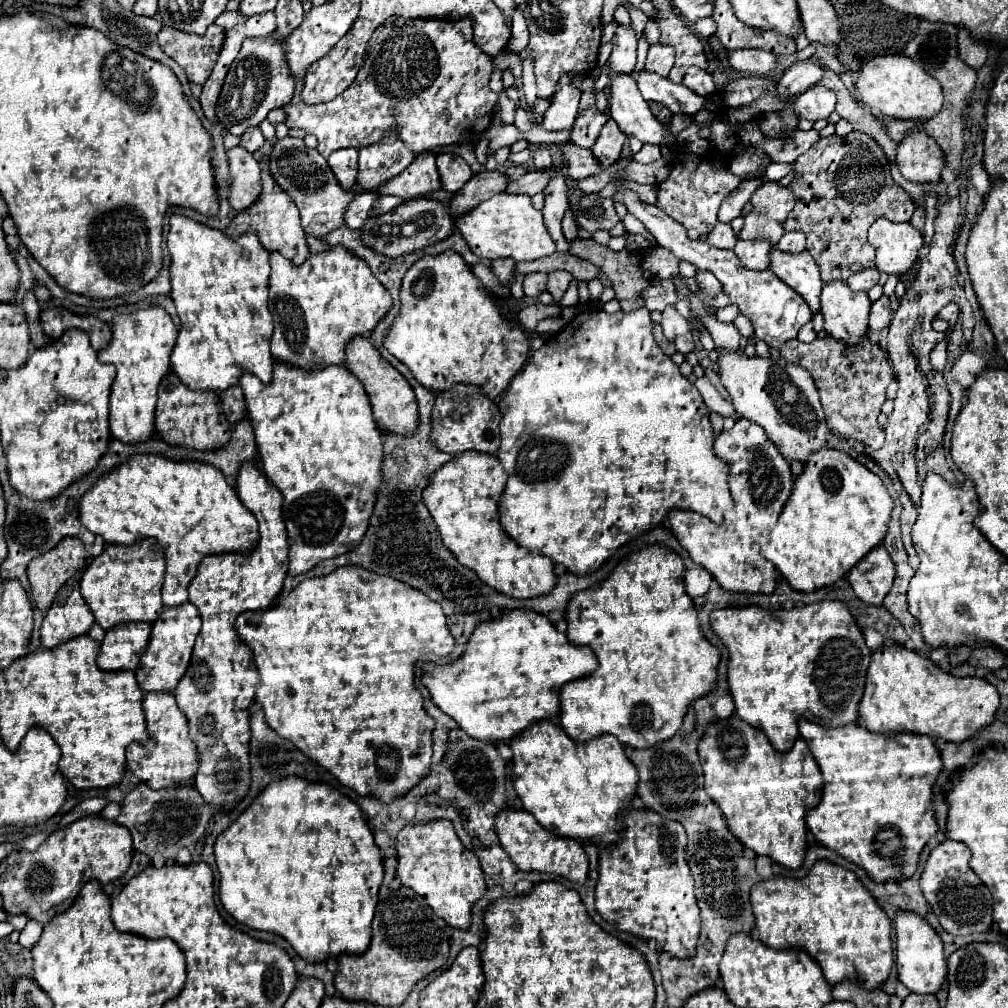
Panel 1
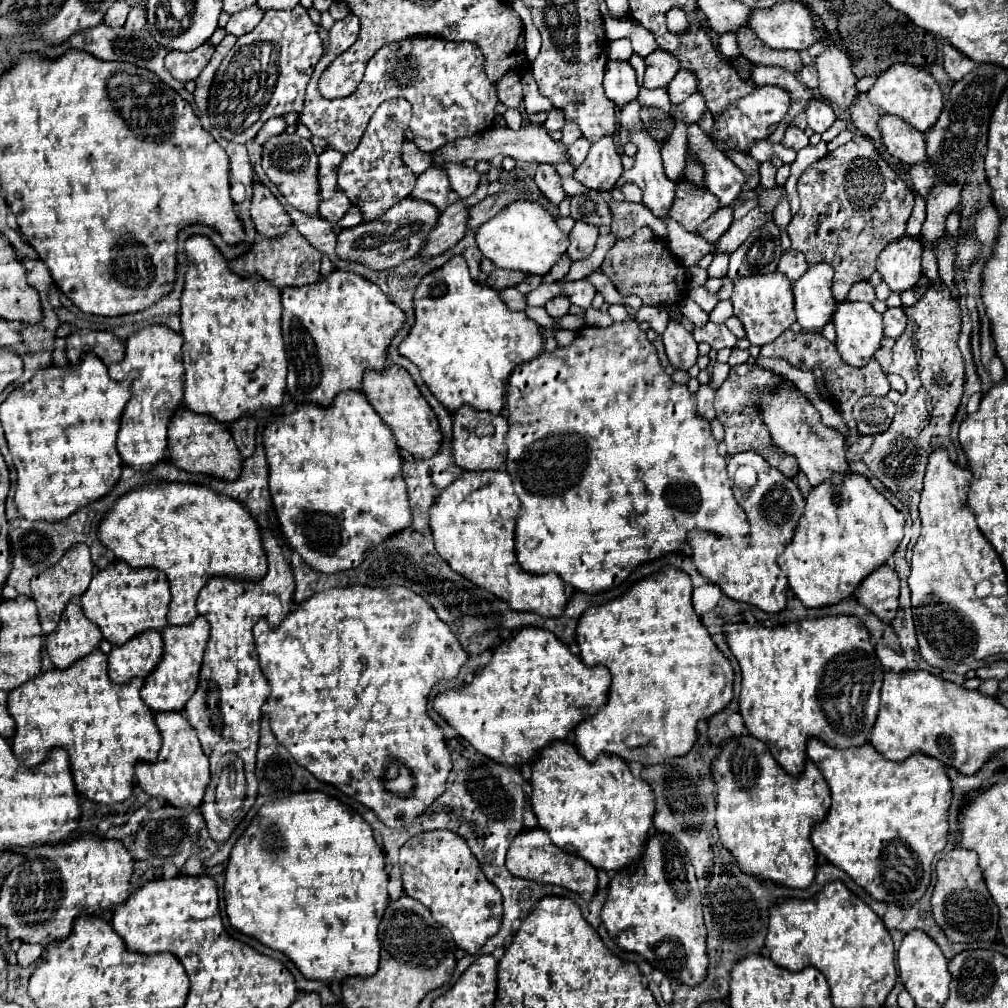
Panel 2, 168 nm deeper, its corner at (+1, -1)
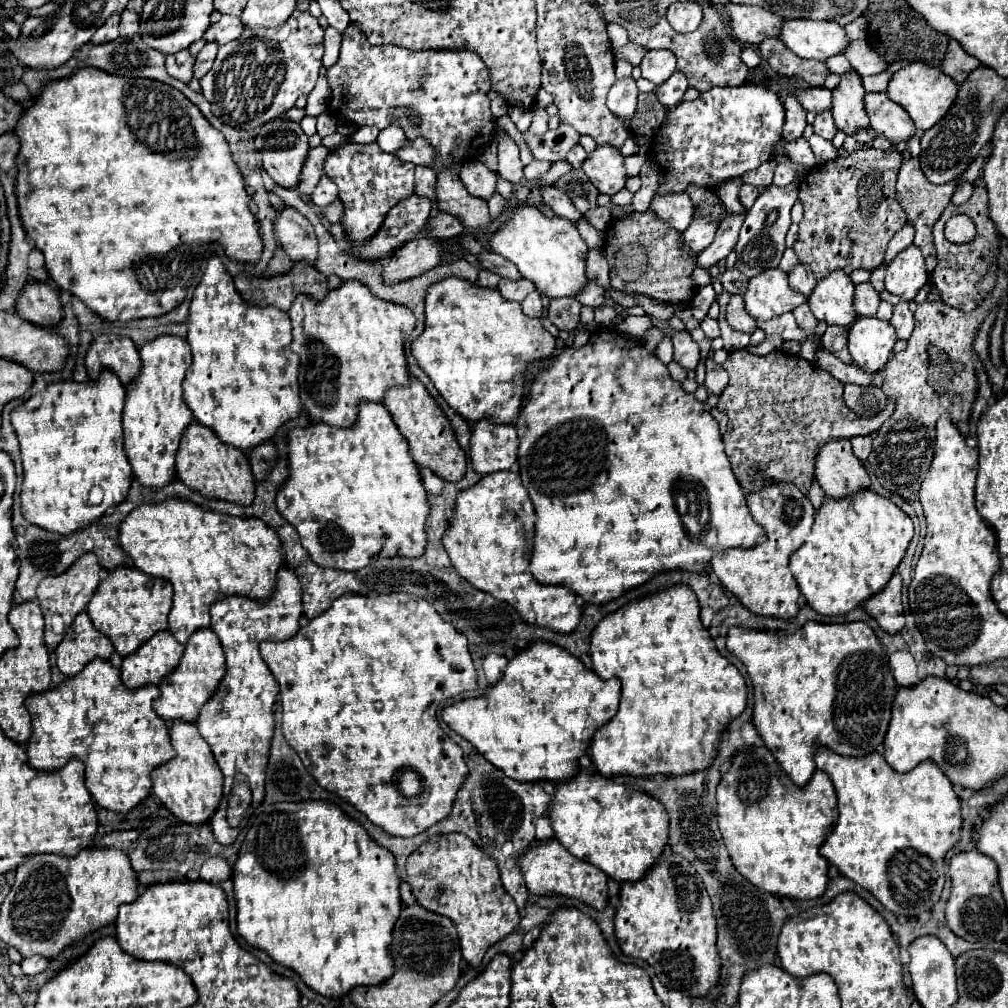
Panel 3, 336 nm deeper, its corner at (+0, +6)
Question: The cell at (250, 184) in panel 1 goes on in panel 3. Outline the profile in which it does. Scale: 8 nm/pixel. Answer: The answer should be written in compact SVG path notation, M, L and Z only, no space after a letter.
M284 207L276 211L274 217L274 237L278 247L290 259L304 259L308 263L316 261L318 241L310 221L296 209Z

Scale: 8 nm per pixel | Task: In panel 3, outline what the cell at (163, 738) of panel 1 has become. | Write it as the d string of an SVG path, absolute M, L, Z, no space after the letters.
M172 723L170 741L176 755L152 771L152 793L184 823L206 823L222 797L222 771L194 723Z

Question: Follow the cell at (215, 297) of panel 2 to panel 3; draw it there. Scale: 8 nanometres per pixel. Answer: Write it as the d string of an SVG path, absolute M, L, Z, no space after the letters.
M210 255L208 259L208 267L206 267L206 273L202 275L202 281L198 283L196 291L194 291L194 297L190 301L190 311L188 311L188 335L186 335L190 347L192 347L192 365L190 369L186 371L186 377L184 377L184 401L188 403L188 407L192 409L194 417L198 423L214 429L214 433L228 445L234 445L242 451L248 451L256 445L260 445L262 441L270 439L274 435L274 431L286 423L288 419L294 419L298 417L300 413L300 395L298 395L298 365L300 365L300 359L298 355L290 355L290 351L286 353L286 349L290 347L292 343L292 325L290 325L290 319L288 319L288 313L286 311L276 311L276 307L252 307L250 303L244 303L244 299L240 299L240 293L236 291L234 287L234 281L230 277L230 273L224 269L222 261L218 259L218 255Z

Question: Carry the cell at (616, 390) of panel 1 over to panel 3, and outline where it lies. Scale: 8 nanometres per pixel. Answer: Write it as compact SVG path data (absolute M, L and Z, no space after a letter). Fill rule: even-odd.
M598 329L590 335L590 341L582 347L568 347L562 349L558 355L554 355L548 361L542 363L532 363L528 369L528 395L526 403L520 411L520 415L514 421L516 431L520 433L520 447L518 447L518 463L520 463L520 477L522 485L526 487L534 511L536 511L536 531L534 531L534 547L532 547L532 557L530 557L530 573L538 583L550 583L550 585L566 585L570 587L576 595L580 595L586 603L606 603L616 597L620 597L624 591L642 585L648 581L654 573L658 571L670 571L670 569L686 569L686 571L704 571L714 547L754 547L762 541L764 529L752 519L744 491L740 483L736 481L730 461L724 453L722 447L722 437L718 431L716 419L706 411L706 407L696 399L694 393L686 393L682 389L682 383L674 381L666 369L666 365L654 355L648 353L644 347L630 343L622 335L610 329ZM686 483L698 483L704 487L706 497L708 497L708 511L710 511L710 521L708 527L700 535L690 535L682 523L682 517L678 513L676 505L676 493L682 485Z

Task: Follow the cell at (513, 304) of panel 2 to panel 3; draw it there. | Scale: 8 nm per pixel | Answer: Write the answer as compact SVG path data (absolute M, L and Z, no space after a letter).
M530 293L520 305L522 305L524 315L528 315L528 317L540 317L540 313L542 313L542 301L540 301L538 293Z

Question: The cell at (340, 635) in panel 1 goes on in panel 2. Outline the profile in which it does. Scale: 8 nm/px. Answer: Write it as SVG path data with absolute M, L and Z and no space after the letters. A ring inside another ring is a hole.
M347 586L347 588L331 588L327 592L319 592L313 598L309 598L307 602L301 602L297 606L297 610L291 612L277 630L271 630L267 626L267 620L259 620L259 624L255 624L255 628L253 628L253 636L255 636L255 648L257 648L257 656L259 656L259 666L261 666L263 674L269 680L269 686L271 686L271 694L269 694L267 706L271 708L269 722L271 722L271 730L273 730L275 738L291 752L291 756L295 758L295 762L299 766L307 768L317 780L339 788L343 794L347 794L353 800L361 802L363 806L371 808L377 814L377 818L387 828L393 828L393 830L409 828L415 822L415 818L419 818L445 792L447 776L449 776L449 772L453 768L451 750L447 748L443 732L427 714L427 698L429 698L431 688L437 682L455 678L459 674L461 666L469 658L467 652L461 648L459 640L455 638L455 634L451 632L451 628L437 618L435 610L423 600L423 596L411 592L411 590L403 588L403 586L401 588L399 586L393 586L393 588L391 586L389 588ZM401 766L405 766L411 772L411 778L415 782L415 786L413 786L409 796L399 796L399 794L393 794L389 790L389 780L393 780L395 768L401 768Z

